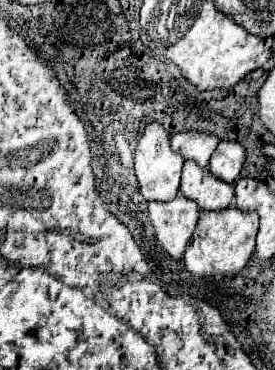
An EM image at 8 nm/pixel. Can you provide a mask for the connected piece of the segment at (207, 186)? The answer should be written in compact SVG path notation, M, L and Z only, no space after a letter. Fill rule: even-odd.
M186 161L184 169L182 169L182 183L180 183L180 195L184 195L186 199L192 199L202 211L222 211L226 207L232 205L234 199L234 185L222 183L220 179L216 179L214 175L210 175L210 171L204 167L198 167L194 161Z

